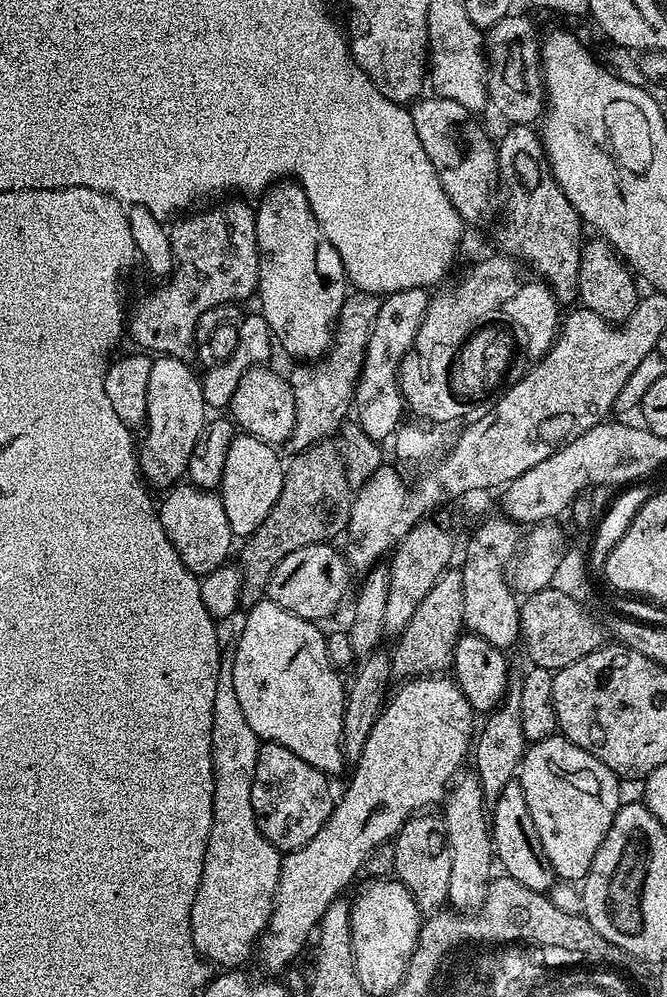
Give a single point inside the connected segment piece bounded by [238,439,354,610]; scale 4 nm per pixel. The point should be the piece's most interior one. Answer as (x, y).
(314, 506)

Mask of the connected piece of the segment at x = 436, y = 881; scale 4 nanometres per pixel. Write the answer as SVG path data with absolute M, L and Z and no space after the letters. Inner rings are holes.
M417 814L402 826L394 841L395 879L410 890L421 913L435 914L448 904L450 890L450 846L441 817Z

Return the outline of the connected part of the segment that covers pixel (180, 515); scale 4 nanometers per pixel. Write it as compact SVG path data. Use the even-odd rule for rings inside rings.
M187 482L177 483L163 494L164 501L158 504L162 530L166 530L166 538L170 538L174 550L178 550L178 558L182 558L197 577L221 568L232 552L234 535L219 495L215 491L204 492Z

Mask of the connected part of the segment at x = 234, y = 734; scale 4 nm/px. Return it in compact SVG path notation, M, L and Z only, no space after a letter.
M221 651L212 727L212 825L202 882L198 882L198 894L190 910L190 926L196 951L209 965L221 964L219 967L224 970L239 969L251 956L253 959L254 949L272 919L280 882L282 853L258 830L250 802L261 743L254 730L250 730L250 722L246 722L234 690L234 651Z

